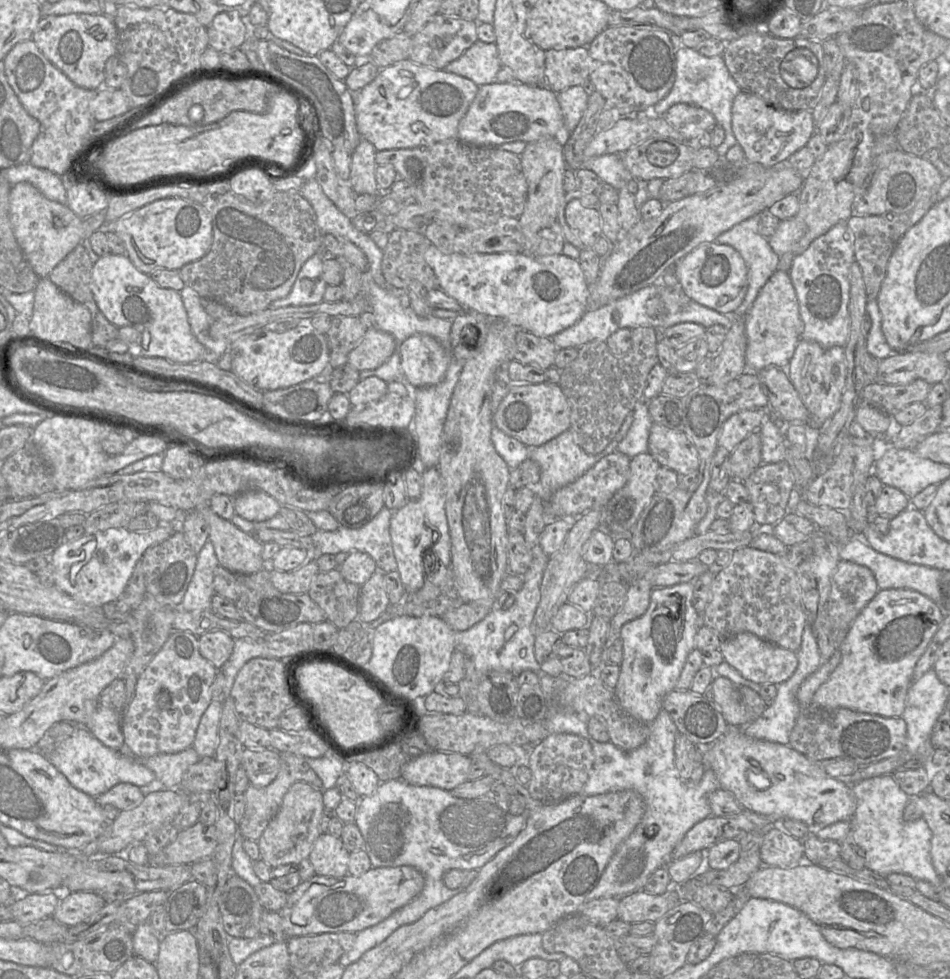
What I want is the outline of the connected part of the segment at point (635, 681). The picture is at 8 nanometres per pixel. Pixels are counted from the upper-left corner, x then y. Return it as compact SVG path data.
M693 582L653 588L646 612L621 628L623 659L615 688L620 707L634 719L650 724L662 708L666 694L675 685L687 656L695 648L694 638L702 625L702 616L693 605Z

